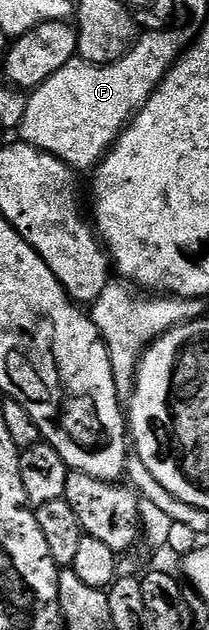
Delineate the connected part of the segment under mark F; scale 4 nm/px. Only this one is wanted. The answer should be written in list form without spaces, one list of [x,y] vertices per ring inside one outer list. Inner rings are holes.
[[[176,29],[146,31],[121,59],[105,67],[96,67],[79,57],[70,60],[28,95],[19,138],[58,157],[77,173],[91,172],[108,154],[132,116],[155,93],[189,43],[190,39],[179,35]]]

